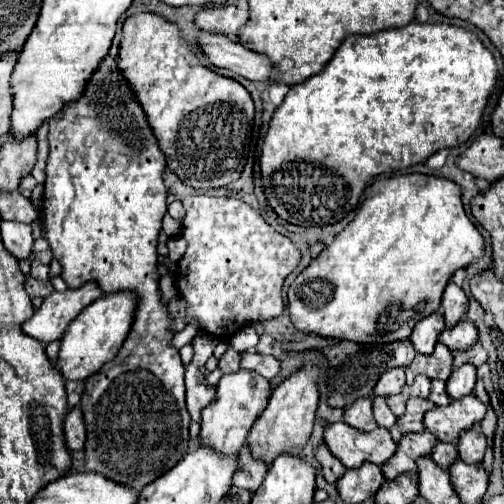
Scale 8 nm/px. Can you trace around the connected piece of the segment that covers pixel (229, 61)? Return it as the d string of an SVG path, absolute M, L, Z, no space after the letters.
M204 32L198 34L198 44L204 52L204 56L210 60L216 68L228 68L252 82L270 82L272 64L266 60L266 56L258 56L256 52L244 48L242 44L230 40L224 34L216 32Z

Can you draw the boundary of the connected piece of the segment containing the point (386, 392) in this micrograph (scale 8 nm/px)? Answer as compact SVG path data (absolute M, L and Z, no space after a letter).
M392 368L384 372L374 388L374 396L392 396L404 388L404 368Z

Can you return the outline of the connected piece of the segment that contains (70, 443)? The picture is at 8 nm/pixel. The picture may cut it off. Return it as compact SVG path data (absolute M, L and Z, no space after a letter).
M80 406L72 408L64 418L64 436L66 436L66 448L68 450L82 450L86 440L86 428L82 420Z

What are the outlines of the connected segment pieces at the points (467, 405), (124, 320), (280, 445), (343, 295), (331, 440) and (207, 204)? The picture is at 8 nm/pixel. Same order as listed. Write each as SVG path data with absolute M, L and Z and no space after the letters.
M464 396L462 400L452 400L444 408L432 408L424 416L424 426L440 442L458 444L460 430L472 428L486 414L486 406L474 396Z
M116 292L110 296L102 296L96 302L92 302L88 308L84 308L78 318L66 328L64 338L60 340L60 352L56 364L52 366L62 374L64 380L86 380L94 372L102 368L102 364L110 362L122 342L126 340L136 310L136 296L134 292Z
M306 366L286 378L270 396L266 410L254 424L254 428L248 434L248 448L254 456L254 460L262 460L266 466L276 460L280 454L294 454L298 456L302 448L306 446L312 426L314 426L314 414L318 408L318 388L316 388L318 368Z
M404 174L404 176L376 180L372 186L368 186L364 190L364 202L360 204L354 220L290 284L290 288L288 288L288 312L290 312L290 320L292 320L292 324L300 332L316 334L316 336L322 336L322 338L352 340L352 342L358 342L358 344L388 344L388 342L396 342L396 340L406 340L420 320L424 320L426 316L434 314L440 308L444 288L446 288L448 280L452 278L452 274L458 268L466 268L470 262L478 260L482 256L482 252L484 252L484 238L476 230L476 226L470 222L466 212L462 210L458 184L454 184L452 180L446 180L446 178L424 176L424 174Z
M344 422L330 424L324 430L324 442L346 468L360 468L362 462L368 460L382 466L396 452L388 430L376 428L372 432L362 432Z
M188 196L182 204L186 210L182 236L188 240L188 250L178 264L176 286L188 302L186 322L198 320L204 332L214 334L220 340L228 340L246 324L280 316L284 310L282 284L300 262L300 250L296 244L268 226L248 204L232 196Z

